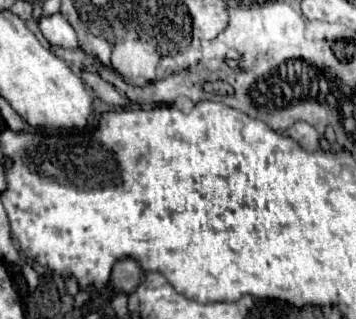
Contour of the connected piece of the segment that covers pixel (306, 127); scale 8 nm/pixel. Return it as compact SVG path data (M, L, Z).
M297 121L287 129L287 135L297 141L305 151L317 151L319 149L319 133L305 121Z

